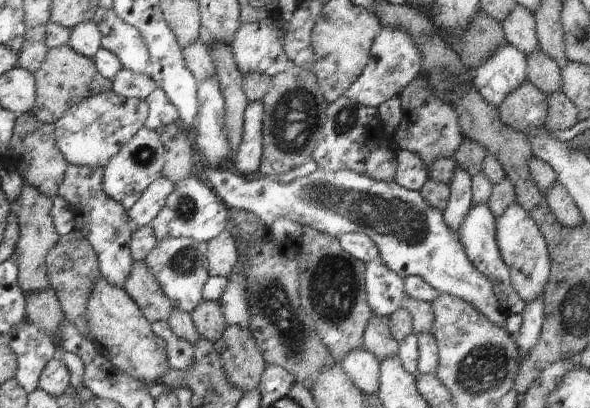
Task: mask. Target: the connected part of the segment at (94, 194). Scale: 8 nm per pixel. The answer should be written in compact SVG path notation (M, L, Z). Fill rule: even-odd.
M68 164L57 195L61 195L67 200L76 218L76 229L83 233L96 252L101 276L109 284L124 290L125 281L133 264L130 251L132 230L128 227L126 208L107 196L103 190L103 173L104 167L91 168Z

